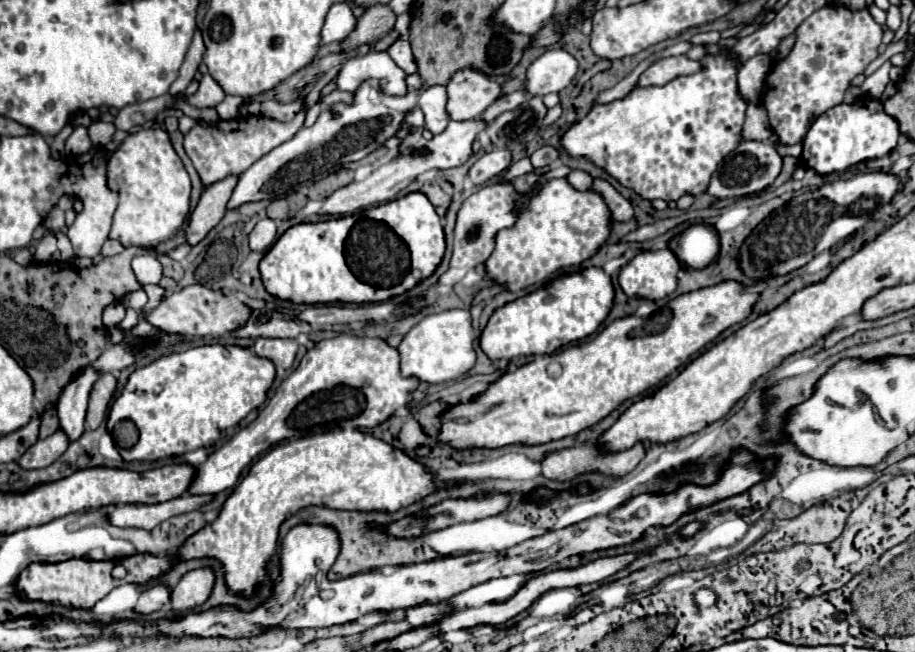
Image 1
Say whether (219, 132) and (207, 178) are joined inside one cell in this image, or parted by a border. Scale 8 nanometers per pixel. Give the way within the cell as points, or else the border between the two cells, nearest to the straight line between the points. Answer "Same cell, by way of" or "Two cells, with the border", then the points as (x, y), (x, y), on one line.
Same cell, by way of (220, 156)

